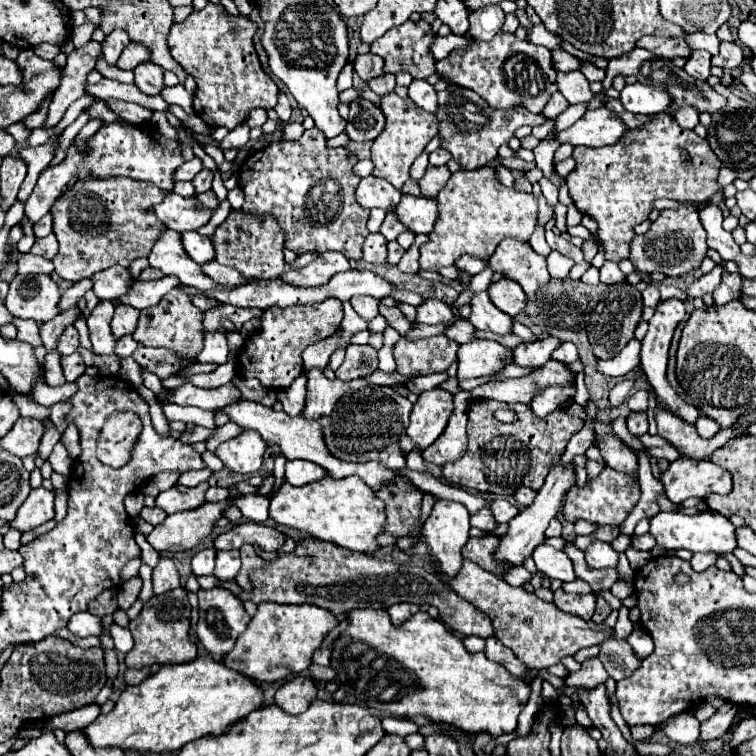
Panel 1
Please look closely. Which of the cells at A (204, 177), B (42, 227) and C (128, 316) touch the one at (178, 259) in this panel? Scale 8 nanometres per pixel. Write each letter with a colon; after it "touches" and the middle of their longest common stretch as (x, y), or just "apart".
A: apart
B: apart
C: apart

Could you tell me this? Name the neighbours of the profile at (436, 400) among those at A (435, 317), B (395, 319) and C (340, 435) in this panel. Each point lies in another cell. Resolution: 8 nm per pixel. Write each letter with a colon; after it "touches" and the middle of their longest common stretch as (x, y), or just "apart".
A: apart
B: apart
C: touches (409, 419)

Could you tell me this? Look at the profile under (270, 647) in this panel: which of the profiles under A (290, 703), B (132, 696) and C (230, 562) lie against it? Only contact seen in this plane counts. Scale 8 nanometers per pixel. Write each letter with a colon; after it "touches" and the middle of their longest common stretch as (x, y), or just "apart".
A: touches (292, 677)
B: touches (240, 671)
C: apart

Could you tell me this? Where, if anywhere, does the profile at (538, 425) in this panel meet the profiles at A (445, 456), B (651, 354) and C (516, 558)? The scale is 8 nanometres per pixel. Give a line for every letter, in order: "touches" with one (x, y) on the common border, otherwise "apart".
A: touches (466, 436)
B: apart
C: touches (546, 475)

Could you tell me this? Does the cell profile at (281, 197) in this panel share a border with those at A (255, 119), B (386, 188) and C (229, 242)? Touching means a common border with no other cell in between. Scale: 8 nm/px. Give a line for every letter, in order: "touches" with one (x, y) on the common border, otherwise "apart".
A: apart
B: touches (357, 201)
C: touches (273, 219)

